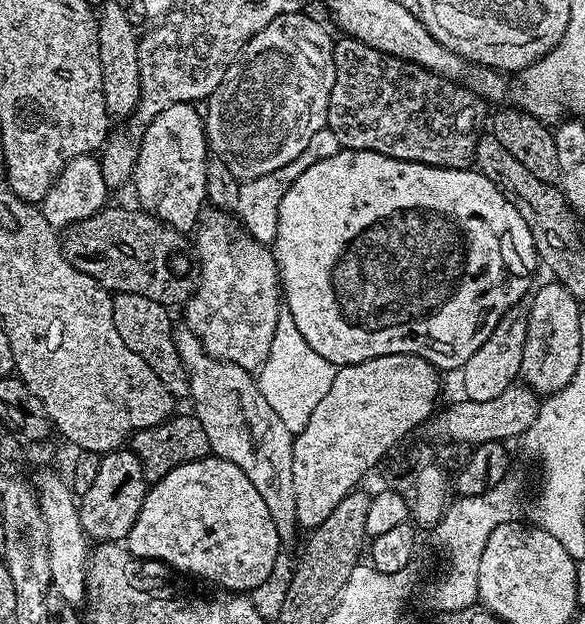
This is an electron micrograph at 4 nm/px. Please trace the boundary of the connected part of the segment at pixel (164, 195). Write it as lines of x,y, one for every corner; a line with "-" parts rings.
192,103
172,105
157,115
141,135
132,176
132,188
138,194
137,206
177,231
193,232
207,202
208,144
199,108

